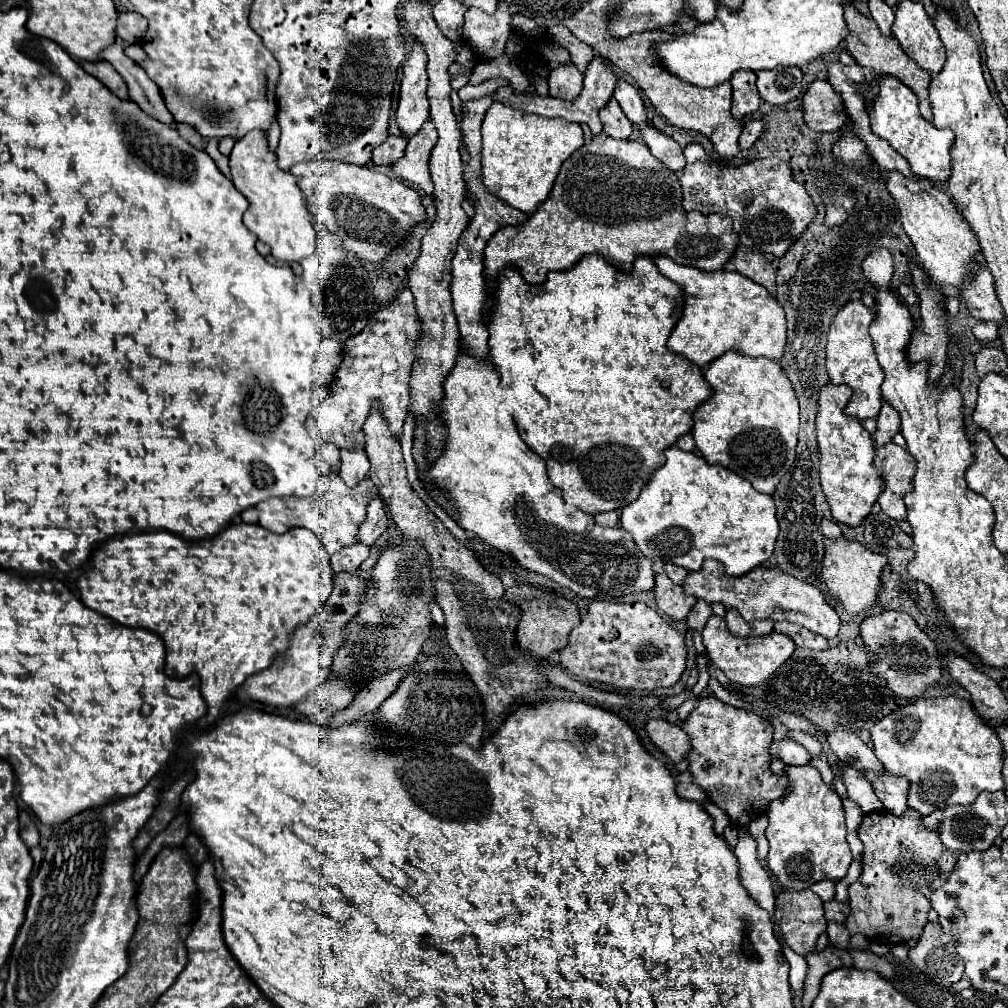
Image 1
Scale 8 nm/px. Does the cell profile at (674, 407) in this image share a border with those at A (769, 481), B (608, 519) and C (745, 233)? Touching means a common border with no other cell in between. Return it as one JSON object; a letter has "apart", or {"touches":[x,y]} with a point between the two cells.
{"A":{"touches":[704,400]},"B":{"touches":[605,511]},"C":"apart"}

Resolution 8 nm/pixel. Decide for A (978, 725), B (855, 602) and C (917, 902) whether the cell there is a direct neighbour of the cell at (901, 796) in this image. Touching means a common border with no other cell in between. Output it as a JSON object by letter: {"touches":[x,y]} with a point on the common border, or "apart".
{"A":{"touches":[908,786]},"B":"apart","C":{"touches":[896,814]}}

